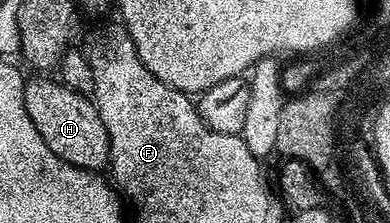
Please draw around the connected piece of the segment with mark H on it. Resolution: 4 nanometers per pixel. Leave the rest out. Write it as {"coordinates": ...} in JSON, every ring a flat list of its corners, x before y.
{"coordinates":[[32,78,22,88,26,114,30,122,34,122,34,130,46,142,46,146,65,164,73,164,75,168,100,170,109,163,108,131,98,114,95,103,87,95,75,92,59,79]]}

